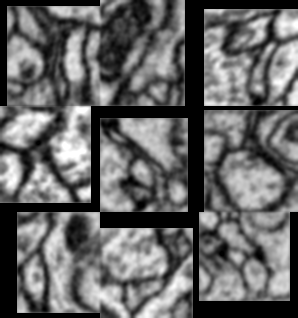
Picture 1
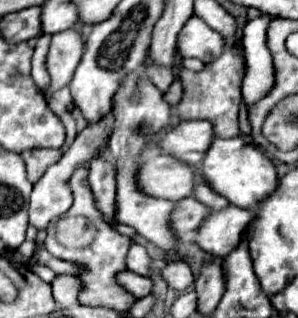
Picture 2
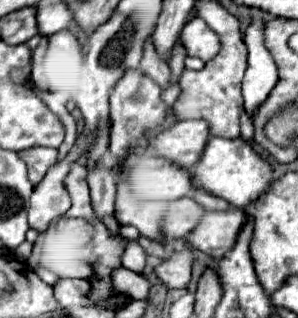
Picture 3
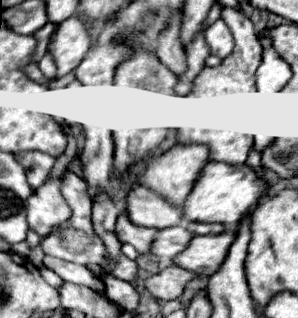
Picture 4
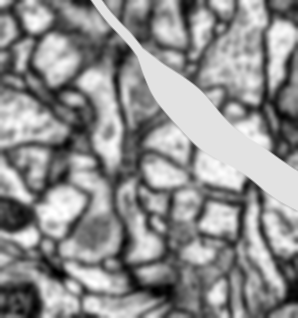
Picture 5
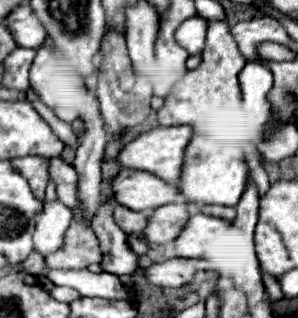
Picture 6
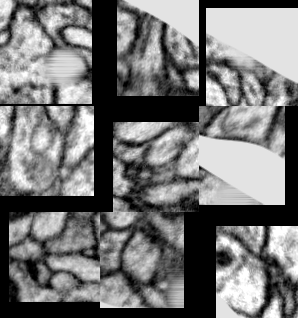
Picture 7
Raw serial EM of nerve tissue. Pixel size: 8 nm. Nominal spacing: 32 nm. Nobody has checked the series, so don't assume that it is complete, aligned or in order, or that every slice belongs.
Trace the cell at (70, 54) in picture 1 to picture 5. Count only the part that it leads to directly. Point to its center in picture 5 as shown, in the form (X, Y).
(282, 38)

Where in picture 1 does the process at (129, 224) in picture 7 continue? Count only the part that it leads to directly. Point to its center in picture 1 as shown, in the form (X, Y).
(293, 19)

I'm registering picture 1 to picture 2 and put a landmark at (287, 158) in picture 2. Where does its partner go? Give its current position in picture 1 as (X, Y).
(294, 167)

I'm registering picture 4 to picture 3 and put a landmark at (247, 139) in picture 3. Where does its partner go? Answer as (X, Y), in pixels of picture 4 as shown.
(252, 162)

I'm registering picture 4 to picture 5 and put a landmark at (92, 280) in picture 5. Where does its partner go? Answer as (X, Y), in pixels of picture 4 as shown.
(75, 276)

